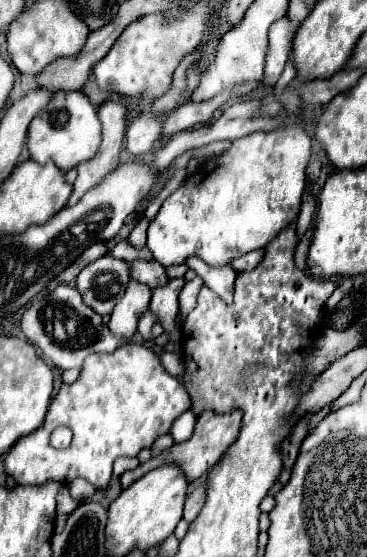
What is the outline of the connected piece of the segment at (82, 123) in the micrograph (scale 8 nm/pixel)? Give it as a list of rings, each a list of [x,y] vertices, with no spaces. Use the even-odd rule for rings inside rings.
[[[55,91],[47,109],[41,115],[37,115],[37,119],[33,119],[33,123],[29,125],[27,147],[29,147],[31,159],[41,163],[41,165],[47,163],[49,159],[53,159],[53,163],[61,171],[69,171],[69,169],[77,167],[79,163],[89,161],[97,153],[99,145],[101,145],[101,121],[97,117],[97,107],[91,105],[89,97],[83,91]]]

